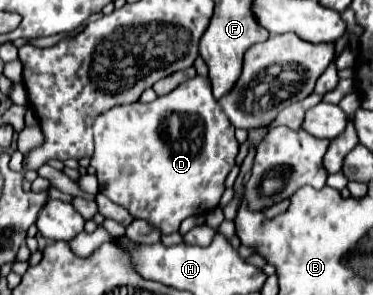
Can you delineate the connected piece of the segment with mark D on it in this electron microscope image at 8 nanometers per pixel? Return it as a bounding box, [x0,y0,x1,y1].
[91,76,239,234]

